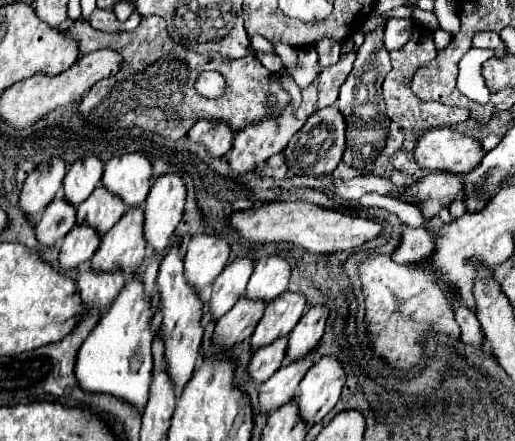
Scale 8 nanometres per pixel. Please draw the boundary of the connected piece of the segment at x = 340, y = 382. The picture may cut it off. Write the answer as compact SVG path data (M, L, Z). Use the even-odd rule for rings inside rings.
M322 356L304 376L296 392L300 416L308 424L320 422L338 402L346 384L346 372L338 356Z

